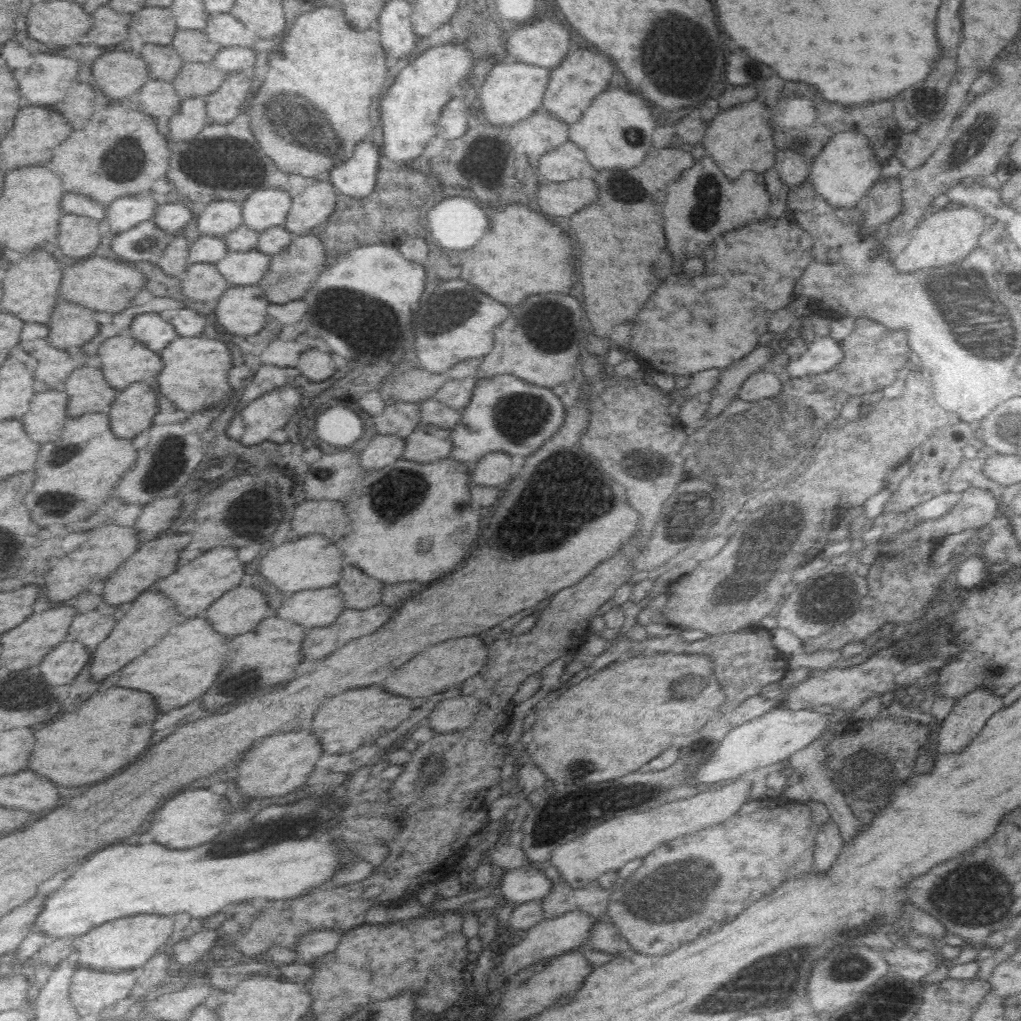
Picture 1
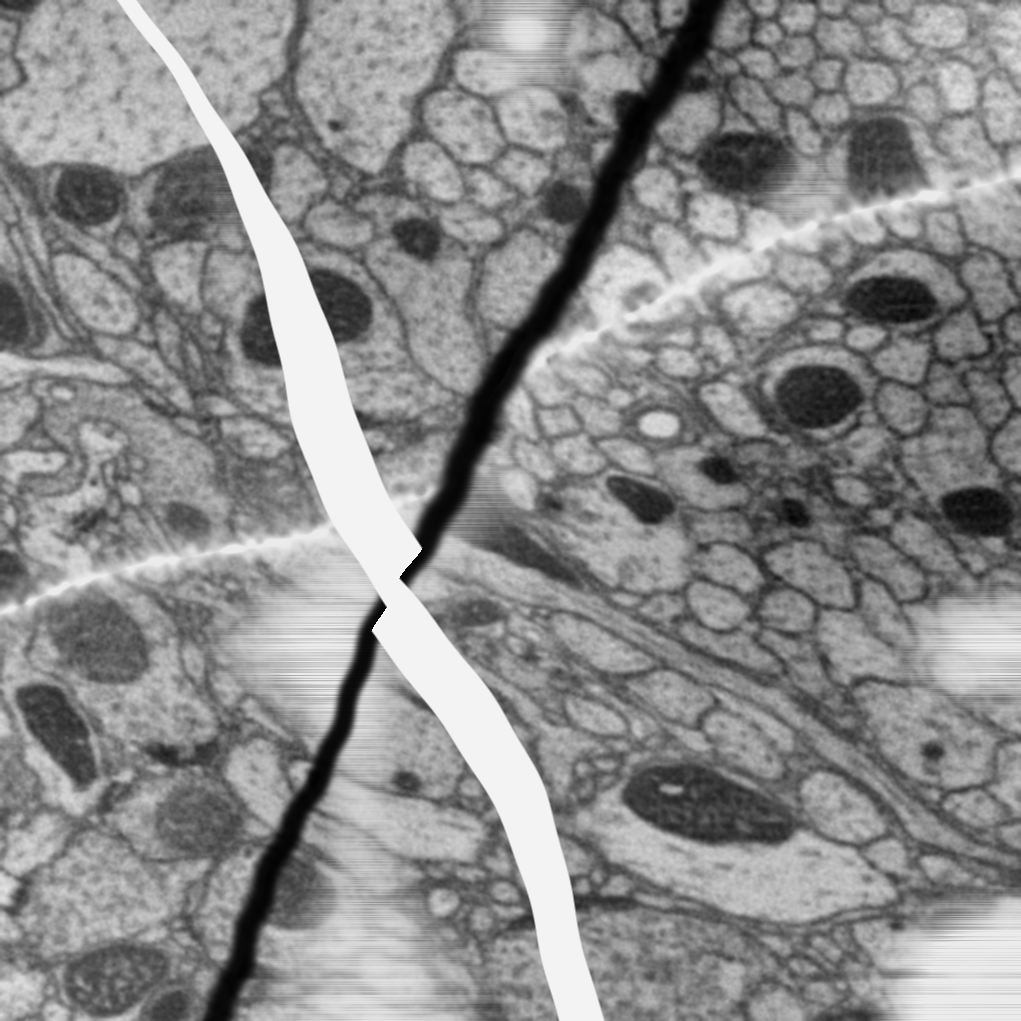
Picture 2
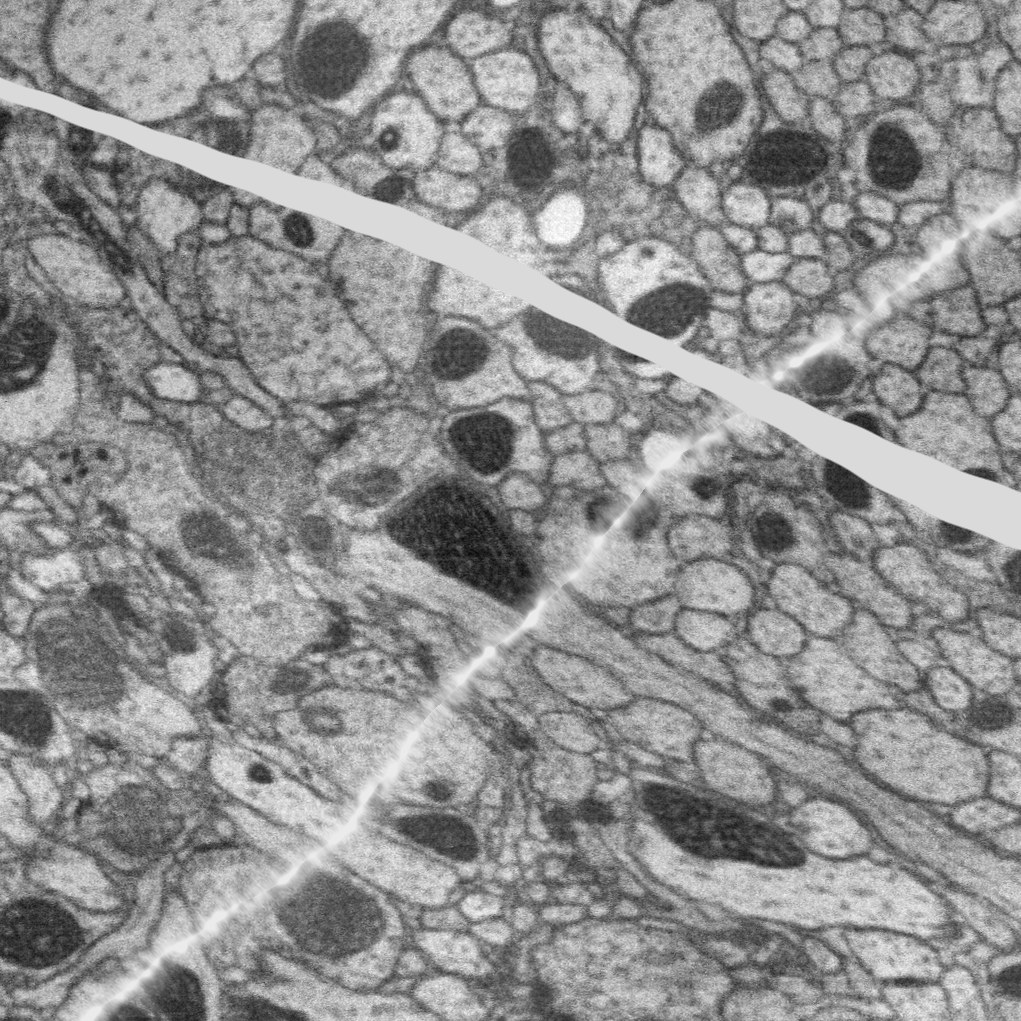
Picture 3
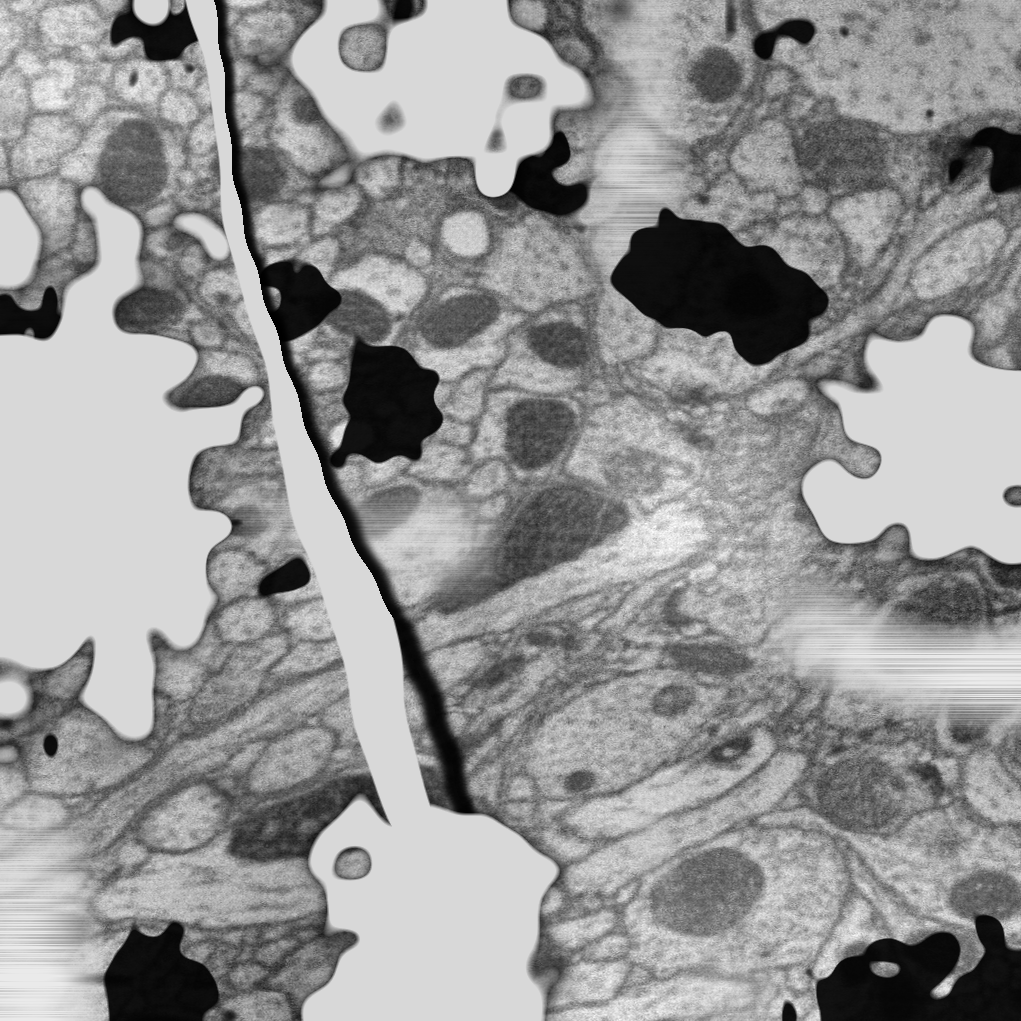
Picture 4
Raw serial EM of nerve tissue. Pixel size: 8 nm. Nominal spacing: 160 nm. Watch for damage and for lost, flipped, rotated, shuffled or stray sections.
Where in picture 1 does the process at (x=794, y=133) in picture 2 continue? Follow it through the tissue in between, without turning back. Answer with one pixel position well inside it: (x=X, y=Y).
(x=192, y=117)

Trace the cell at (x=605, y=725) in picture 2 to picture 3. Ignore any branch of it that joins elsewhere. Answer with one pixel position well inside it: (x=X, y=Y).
(x=570, y=731)

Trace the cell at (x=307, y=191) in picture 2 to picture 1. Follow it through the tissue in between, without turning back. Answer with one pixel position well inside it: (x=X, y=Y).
(x=737, y=139)

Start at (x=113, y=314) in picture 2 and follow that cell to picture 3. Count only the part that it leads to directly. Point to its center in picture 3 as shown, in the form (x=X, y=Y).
(x=73, y=268)

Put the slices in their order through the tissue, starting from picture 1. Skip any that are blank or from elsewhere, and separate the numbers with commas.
1, 3, 4, 2

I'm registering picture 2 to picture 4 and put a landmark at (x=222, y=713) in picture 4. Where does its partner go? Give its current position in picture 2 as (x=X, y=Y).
(x=810, y=698)

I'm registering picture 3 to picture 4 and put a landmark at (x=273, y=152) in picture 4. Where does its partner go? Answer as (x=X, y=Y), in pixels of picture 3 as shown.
(x=747, y=139)

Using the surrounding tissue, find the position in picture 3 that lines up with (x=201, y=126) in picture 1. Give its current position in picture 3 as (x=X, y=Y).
(x=818, y=118)

